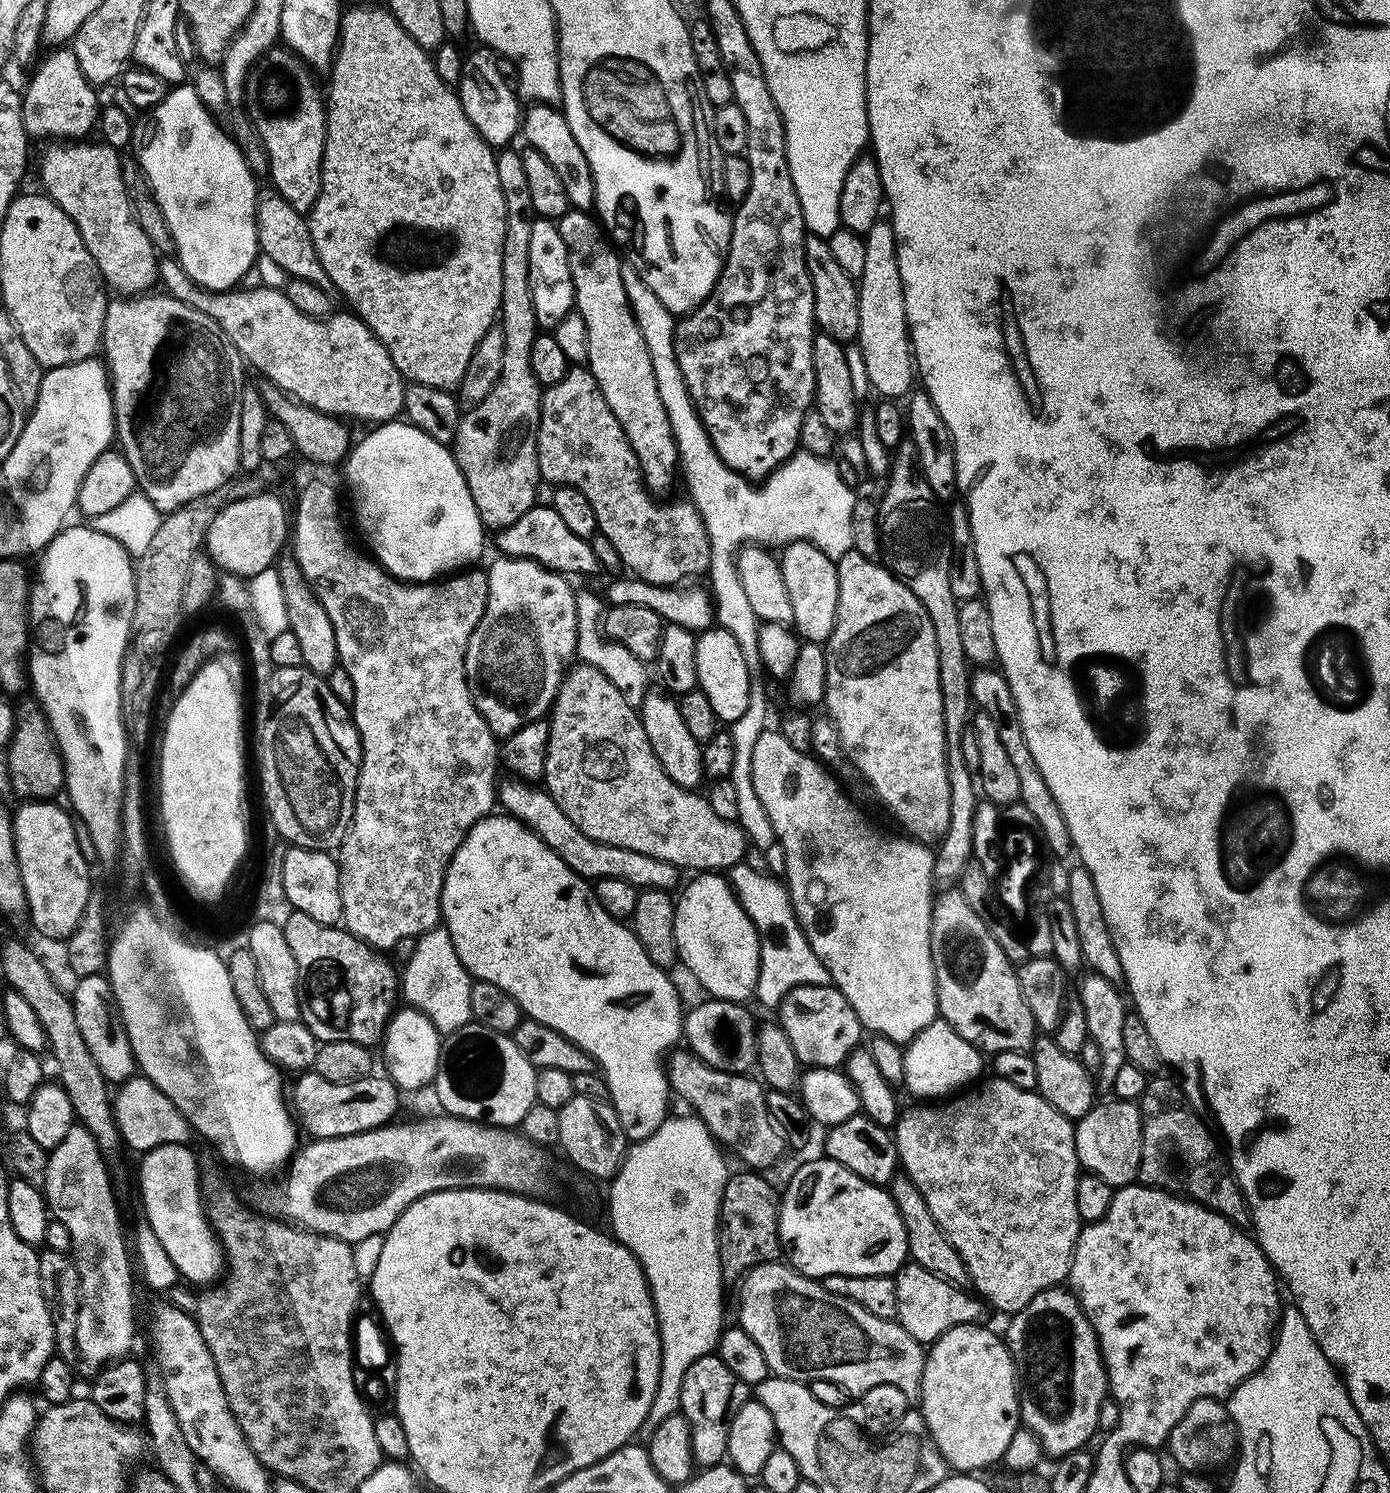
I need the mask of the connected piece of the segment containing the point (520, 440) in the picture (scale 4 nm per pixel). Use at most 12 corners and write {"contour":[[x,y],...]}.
{"contour":[[490,390],[454,455],[485,529],[537,507],[536,396]]}

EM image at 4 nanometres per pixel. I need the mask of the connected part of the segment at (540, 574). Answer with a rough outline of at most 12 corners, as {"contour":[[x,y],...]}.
{"contour":[[501,555],[464,677],[492,735],[545,719],[576,656],[567,575]]}

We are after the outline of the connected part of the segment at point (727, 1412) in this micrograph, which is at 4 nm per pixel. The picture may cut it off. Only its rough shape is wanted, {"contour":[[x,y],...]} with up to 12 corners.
{"contour":[[718,1354],[682,1378],[680,1412],[697,1465],[727,1457],[730,1422],[748,1399]]}

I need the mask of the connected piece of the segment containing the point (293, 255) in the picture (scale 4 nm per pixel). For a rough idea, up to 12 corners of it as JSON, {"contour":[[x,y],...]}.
{"contour":[[271,186],[256,194],[256,243],[285,277],[325,292],[305,213]]}

